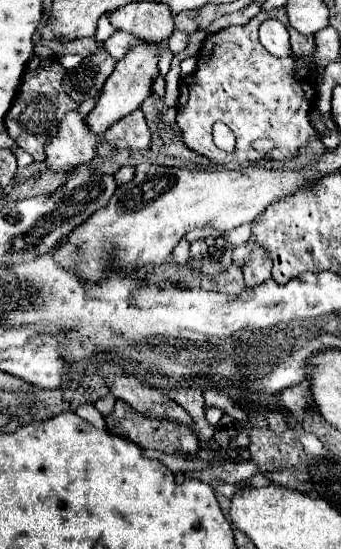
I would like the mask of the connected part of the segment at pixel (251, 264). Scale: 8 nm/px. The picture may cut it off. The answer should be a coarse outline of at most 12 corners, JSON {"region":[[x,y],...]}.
{"region":[[261,247],[245,265],[245,287],[271,279],[271,259]]}

